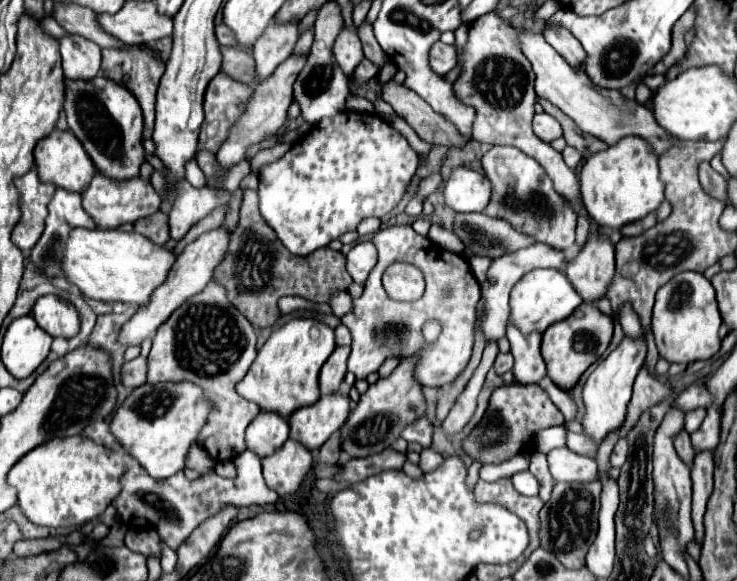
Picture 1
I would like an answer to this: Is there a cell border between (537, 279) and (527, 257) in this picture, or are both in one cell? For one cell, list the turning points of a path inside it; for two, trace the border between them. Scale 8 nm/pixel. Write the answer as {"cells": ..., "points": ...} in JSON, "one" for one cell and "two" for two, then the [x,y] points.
{"cells":"two","points":[[509,324],[510,292],[528,272],[535,269],[564,270]]}

